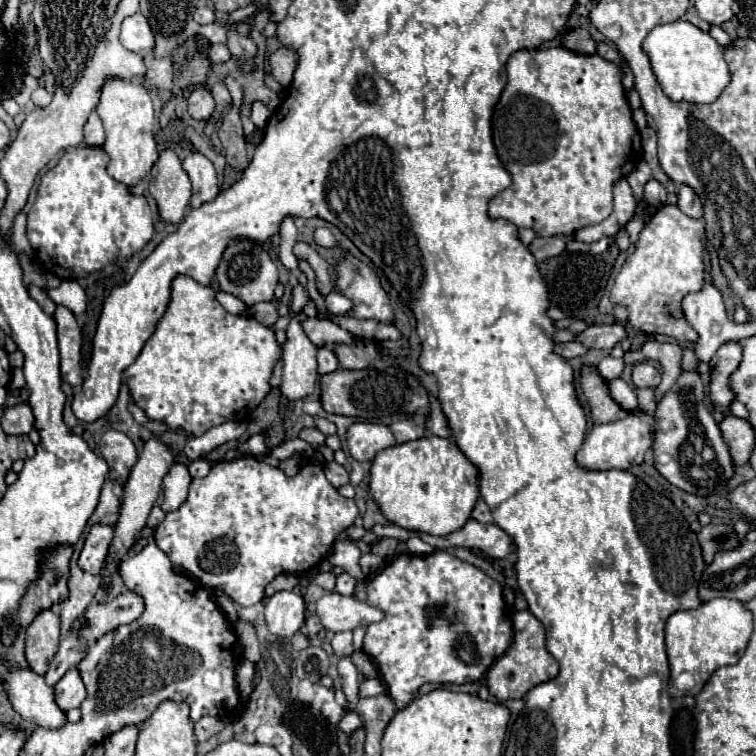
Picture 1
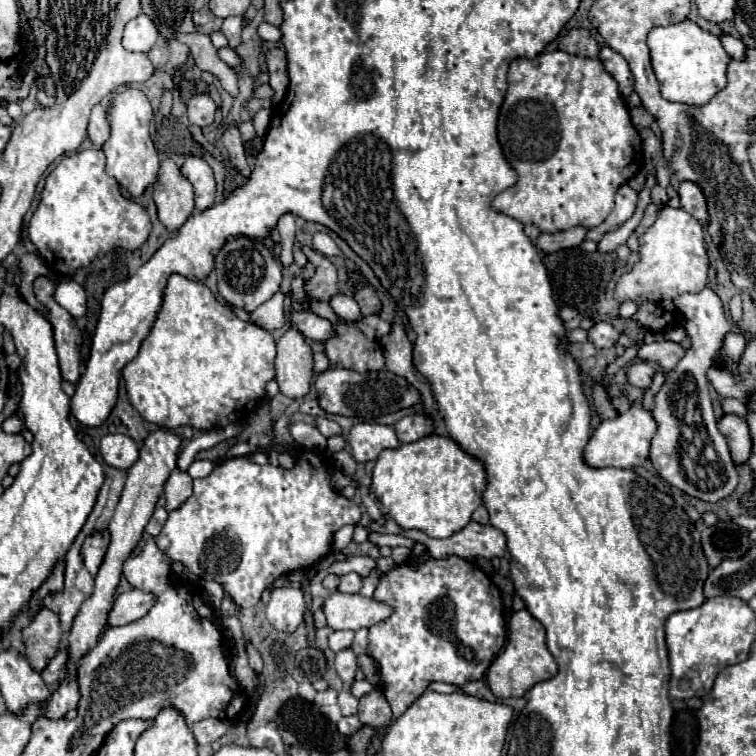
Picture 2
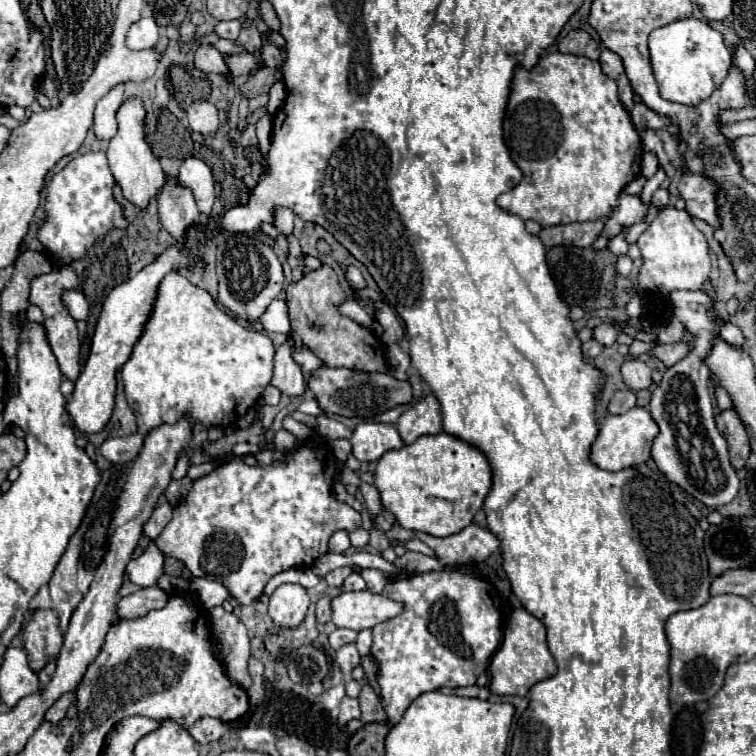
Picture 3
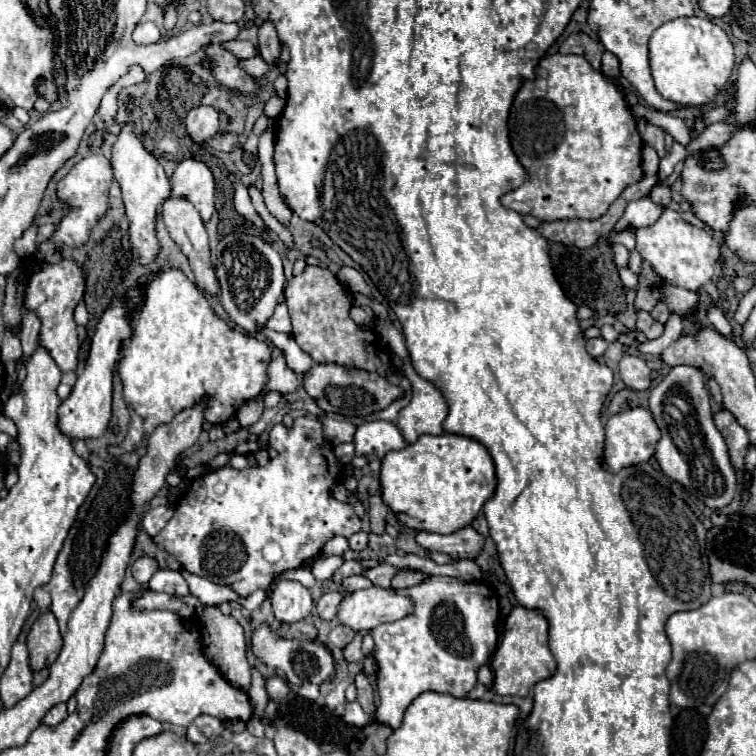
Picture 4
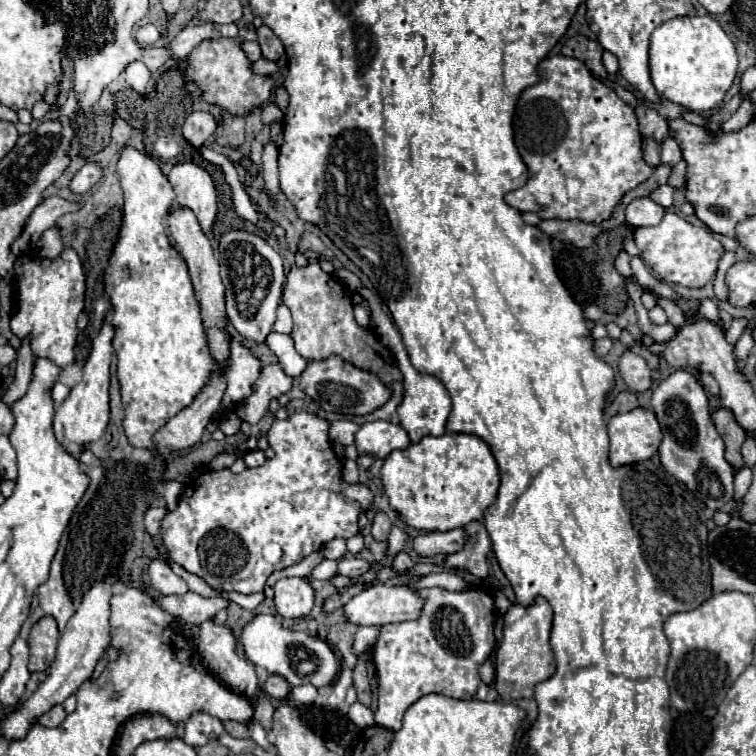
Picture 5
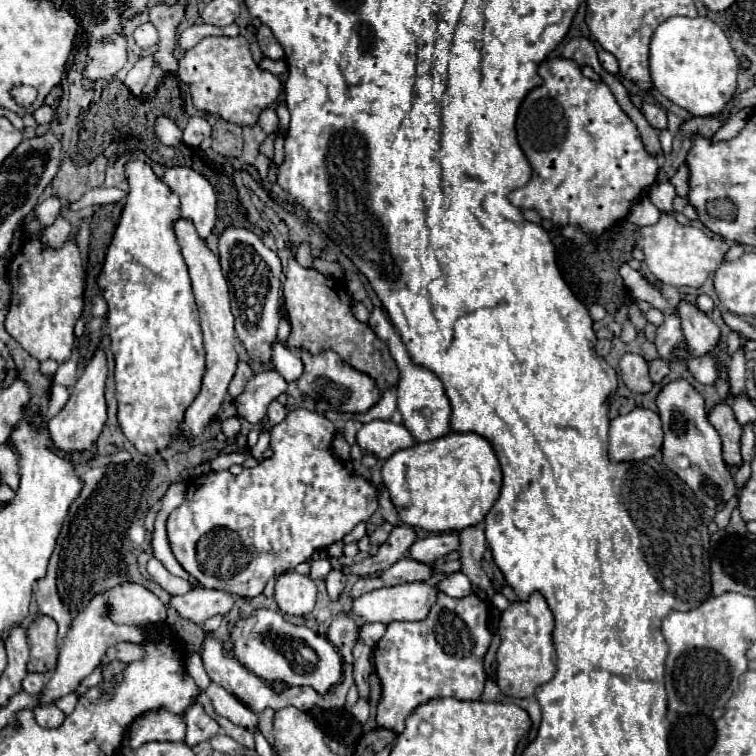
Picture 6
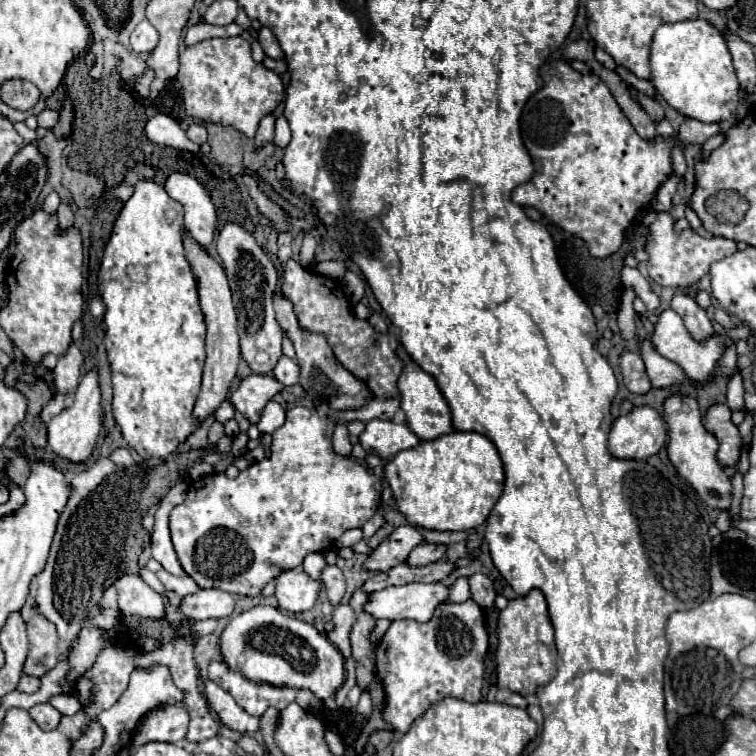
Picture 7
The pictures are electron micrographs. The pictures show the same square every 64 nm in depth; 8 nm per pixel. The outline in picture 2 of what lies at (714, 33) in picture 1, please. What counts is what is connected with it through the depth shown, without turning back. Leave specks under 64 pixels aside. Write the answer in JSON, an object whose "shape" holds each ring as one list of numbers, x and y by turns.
{"shape":[[722,36,722,46,724,50,734,58,734,60,746,60,746,46,740,38,734,38,734,36]]}

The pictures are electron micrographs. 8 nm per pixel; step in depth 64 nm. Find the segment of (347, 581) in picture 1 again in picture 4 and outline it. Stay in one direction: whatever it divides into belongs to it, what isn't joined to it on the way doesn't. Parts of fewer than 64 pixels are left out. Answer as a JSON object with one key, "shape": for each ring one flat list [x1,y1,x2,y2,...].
{"shape":[[354,575,345,578,342,581,344,590,353,592,361,589,366,589,372,586,372,583,363,575]]}

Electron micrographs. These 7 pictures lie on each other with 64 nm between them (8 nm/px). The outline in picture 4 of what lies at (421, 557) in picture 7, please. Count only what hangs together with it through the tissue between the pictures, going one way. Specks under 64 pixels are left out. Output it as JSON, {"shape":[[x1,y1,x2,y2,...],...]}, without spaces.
{"shape":[[472,526,460,528,452,534,418,532,416,542,428,552,444,552,454,558,474,558,484,546,484,538]]}

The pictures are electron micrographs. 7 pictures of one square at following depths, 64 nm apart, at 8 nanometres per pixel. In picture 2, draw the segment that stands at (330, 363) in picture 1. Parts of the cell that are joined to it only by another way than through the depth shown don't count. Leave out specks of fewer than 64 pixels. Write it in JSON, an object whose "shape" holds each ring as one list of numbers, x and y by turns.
{"shape":[[314,344,312,350,314,350,314,356,312,356,312,358,314,358,314,368,312,368,314,374,320,374,320,372,324,372,326,368,330,368,330,362,328,362,328,358,324,356,324,350,322,350,320,346,316,346,316,344]]}

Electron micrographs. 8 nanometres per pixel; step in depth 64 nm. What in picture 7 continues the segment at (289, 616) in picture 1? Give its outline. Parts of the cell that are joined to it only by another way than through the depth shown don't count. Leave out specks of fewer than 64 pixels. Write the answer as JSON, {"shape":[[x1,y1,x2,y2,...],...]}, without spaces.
{"shape":[[302,568,284,570,276,578,276,600,288,612,310,610,318,598,320,582,310,578]]}

